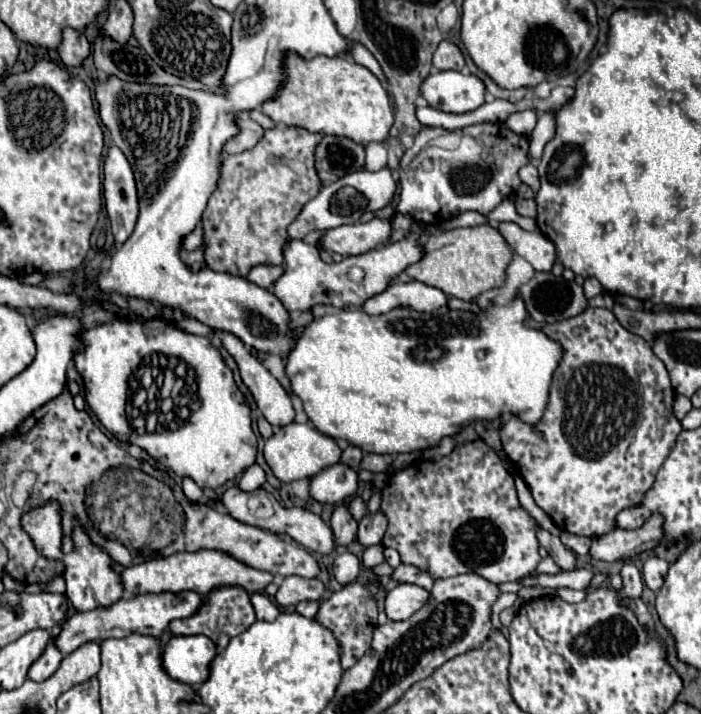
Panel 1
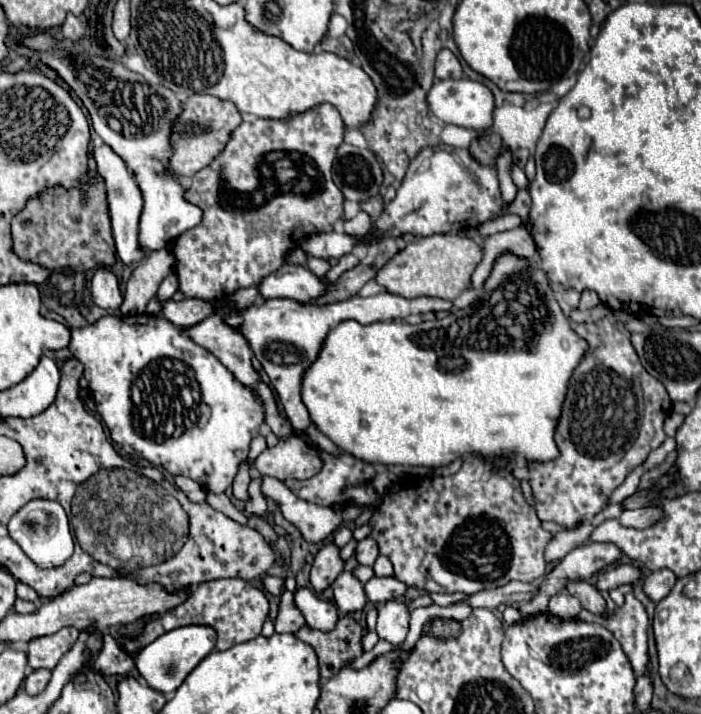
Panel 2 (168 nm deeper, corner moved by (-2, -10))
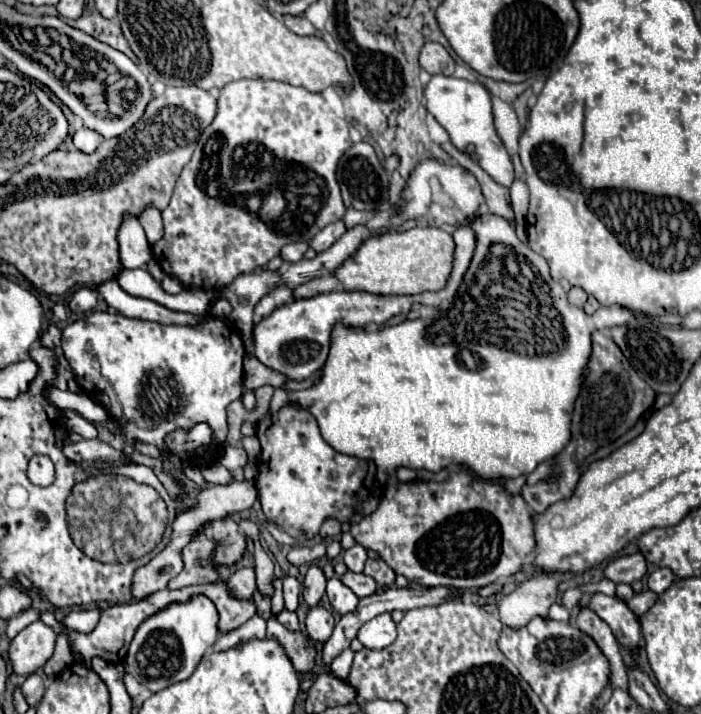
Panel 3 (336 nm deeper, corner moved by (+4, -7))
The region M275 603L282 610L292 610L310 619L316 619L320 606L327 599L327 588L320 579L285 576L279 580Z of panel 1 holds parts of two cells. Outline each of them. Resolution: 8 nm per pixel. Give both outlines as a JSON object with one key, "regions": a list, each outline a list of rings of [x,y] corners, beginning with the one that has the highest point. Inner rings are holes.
{"regions":[[[[285,576],[279,580],[275,603],[282,610],[292,610],[296,605],[305,600],[318,600],[327,596],[327,588],[320,579],[306,579],[301,576]]],[[[327,596],[322,597],[318,600],[305,600],[303,602],[298,603],[294,608],[294,611],[299,612],[300,615],[305,616],[307,618],[316,619],[316,614],[318,613],[320,606],[324,604],[326,599]]]]}

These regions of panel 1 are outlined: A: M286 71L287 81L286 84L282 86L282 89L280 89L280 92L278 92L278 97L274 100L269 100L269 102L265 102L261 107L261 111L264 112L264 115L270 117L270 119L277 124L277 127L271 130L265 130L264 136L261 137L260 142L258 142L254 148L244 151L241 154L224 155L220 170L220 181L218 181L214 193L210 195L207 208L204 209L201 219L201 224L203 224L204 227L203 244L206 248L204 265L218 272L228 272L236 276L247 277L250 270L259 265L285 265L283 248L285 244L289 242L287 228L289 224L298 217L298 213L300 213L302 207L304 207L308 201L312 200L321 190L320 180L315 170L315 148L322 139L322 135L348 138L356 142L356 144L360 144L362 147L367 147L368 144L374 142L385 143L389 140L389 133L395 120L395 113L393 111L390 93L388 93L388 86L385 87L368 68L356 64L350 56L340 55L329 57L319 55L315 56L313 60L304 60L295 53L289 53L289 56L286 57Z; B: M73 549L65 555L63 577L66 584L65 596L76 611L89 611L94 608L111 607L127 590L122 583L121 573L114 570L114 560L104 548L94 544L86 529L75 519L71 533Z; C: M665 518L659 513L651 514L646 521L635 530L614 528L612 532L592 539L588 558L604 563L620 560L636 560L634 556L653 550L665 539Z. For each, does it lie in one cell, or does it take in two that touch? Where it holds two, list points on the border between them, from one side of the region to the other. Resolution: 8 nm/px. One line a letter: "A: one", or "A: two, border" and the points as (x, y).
A: two, border (277, 125), (301, 127), (321, 135)
B: one
C: one

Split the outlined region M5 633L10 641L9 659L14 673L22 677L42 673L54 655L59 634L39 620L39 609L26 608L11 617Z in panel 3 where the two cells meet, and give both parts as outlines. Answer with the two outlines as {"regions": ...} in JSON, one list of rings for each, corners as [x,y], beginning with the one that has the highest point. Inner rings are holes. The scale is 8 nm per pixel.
{"regions":[[[[29,609],[21,611],[20,614],[11,617],[7,620],[7,627],[5,629],[6,636],[9,641],[12,642],[12,639],[15,639],[16,635],[23,631],[30,625],[30,623],[39,620],[39,609]]],[[[41,620],[20,631],[9,646],[9,659],[16,675],[25,677],[43,672],[46,662],[54,655],[59,634]]]]}

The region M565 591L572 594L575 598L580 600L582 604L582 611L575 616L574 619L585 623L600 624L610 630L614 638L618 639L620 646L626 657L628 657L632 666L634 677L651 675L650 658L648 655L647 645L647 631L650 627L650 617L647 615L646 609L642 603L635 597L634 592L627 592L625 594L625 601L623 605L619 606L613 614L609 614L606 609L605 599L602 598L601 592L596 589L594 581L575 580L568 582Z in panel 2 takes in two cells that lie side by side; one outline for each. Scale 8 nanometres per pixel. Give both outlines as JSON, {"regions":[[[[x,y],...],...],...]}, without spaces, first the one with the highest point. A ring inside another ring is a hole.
{"regions":[[[[575,580],[568,582],[565,591],[572,594],[580,600],[582,609],[588,610],[592,615],[606,618],[608,610],[606,609],[605,599],[602,598],[601,592],[596,589],[594,581]]],[[[634,592],[625,594],[623,605],[606,618],[592,615],[583,609],[574,619],[585,623],[600,624],[610,630],[632,666],[634,677],[651,675],[650,658],[648,655],[647,631],[650,627],[650,617]]]]}

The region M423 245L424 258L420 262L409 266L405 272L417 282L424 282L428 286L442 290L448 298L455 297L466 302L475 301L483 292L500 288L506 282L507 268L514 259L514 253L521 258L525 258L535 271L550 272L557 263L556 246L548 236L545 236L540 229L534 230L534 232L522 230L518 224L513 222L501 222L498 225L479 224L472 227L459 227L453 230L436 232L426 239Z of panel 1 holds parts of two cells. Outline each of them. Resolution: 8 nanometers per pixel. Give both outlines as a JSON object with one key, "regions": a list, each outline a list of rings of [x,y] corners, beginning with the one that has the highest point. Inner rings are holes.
{"regions":[[[[501,222],[497,227],[506,242],[508,242],[508,245],[513,248],[513,251],[521,258],[525,258],[535,271],[550,272],[557,263],[556,246],[540,229],[528,232],[527,230],[522,230],[518,224],[513,222]]],[[[491,223],[436,232],[423,245],[424,258],[405,272],[417,282],[442,290],[448,298],[466,302],[475,301],[483,292],[500,288],[506,282],[507,268],[515,253],[497,225]]]]}

